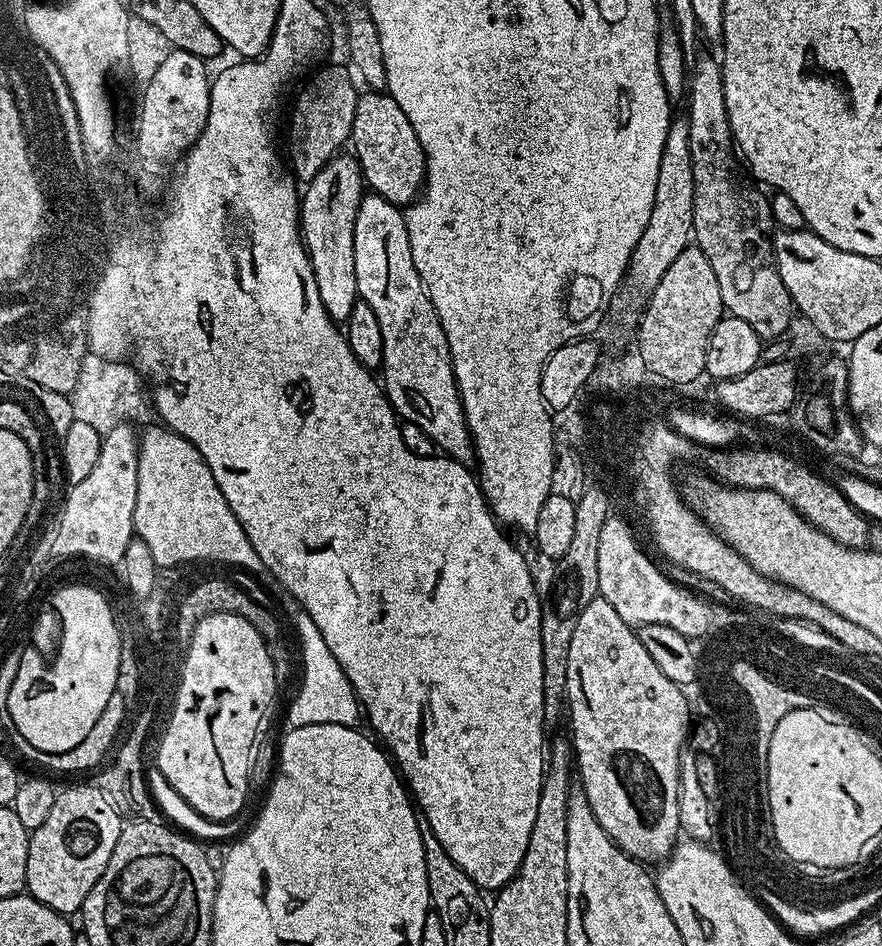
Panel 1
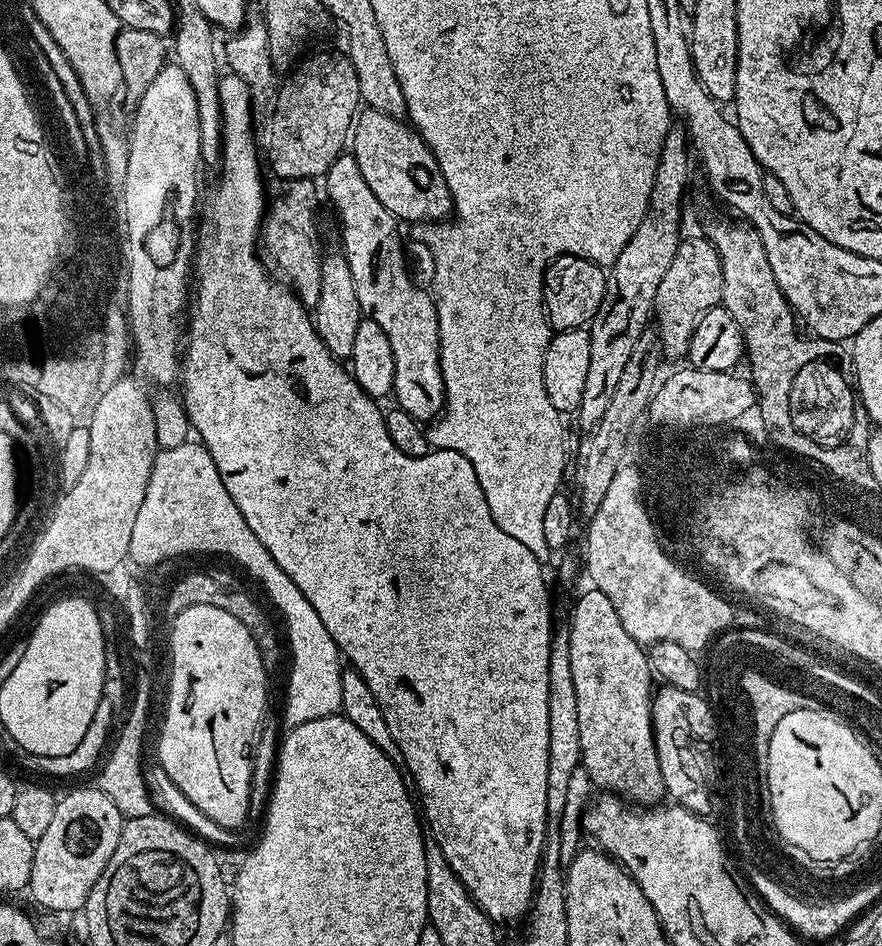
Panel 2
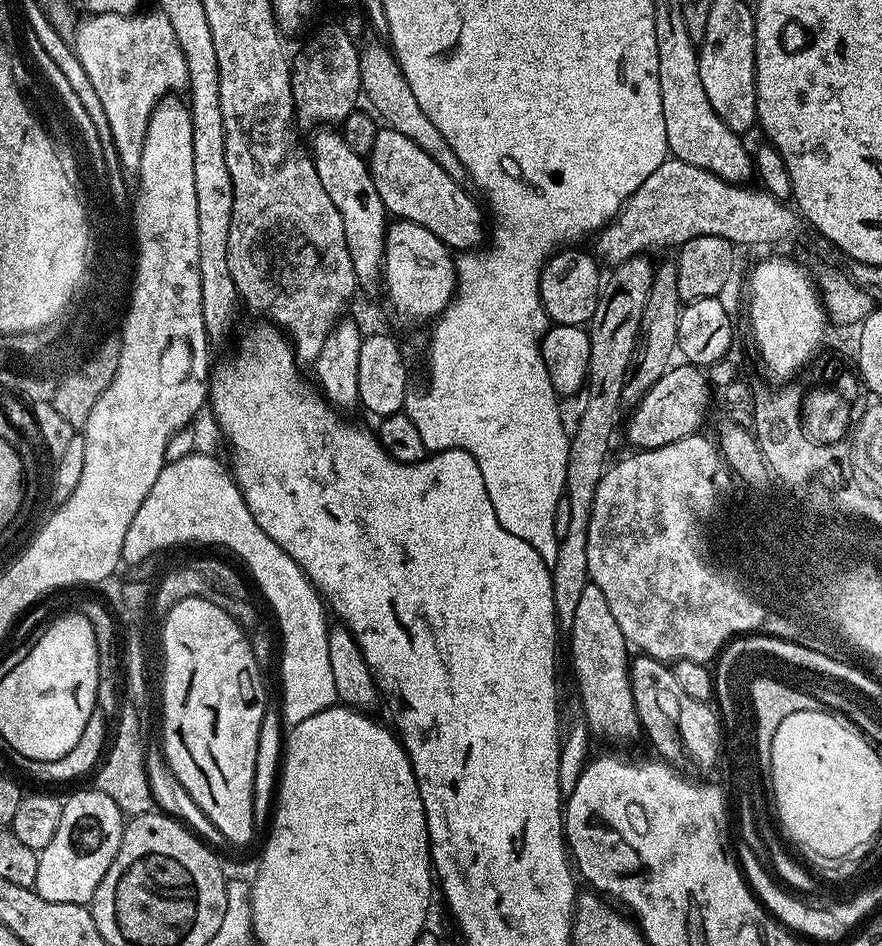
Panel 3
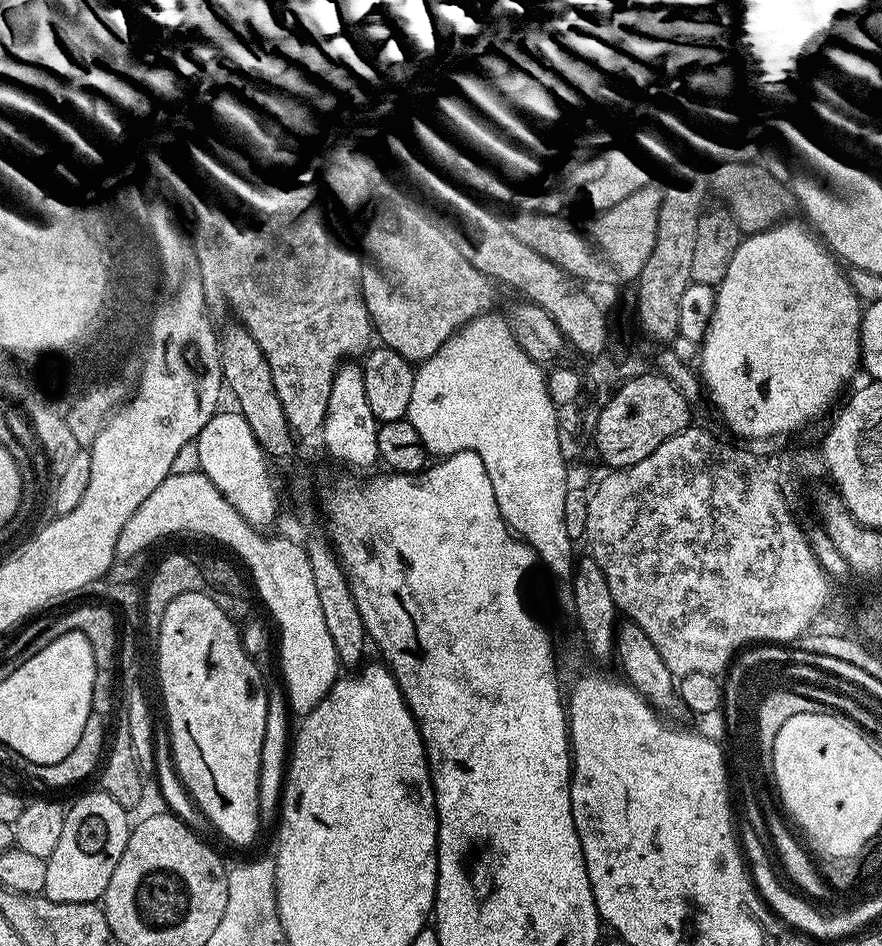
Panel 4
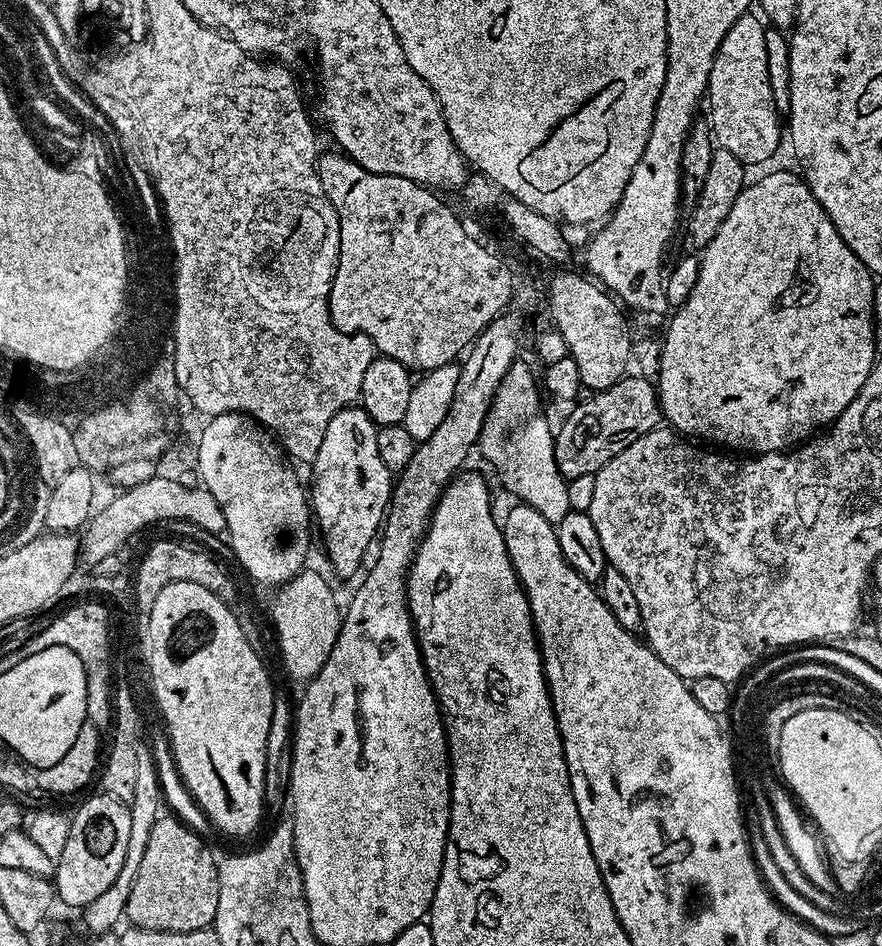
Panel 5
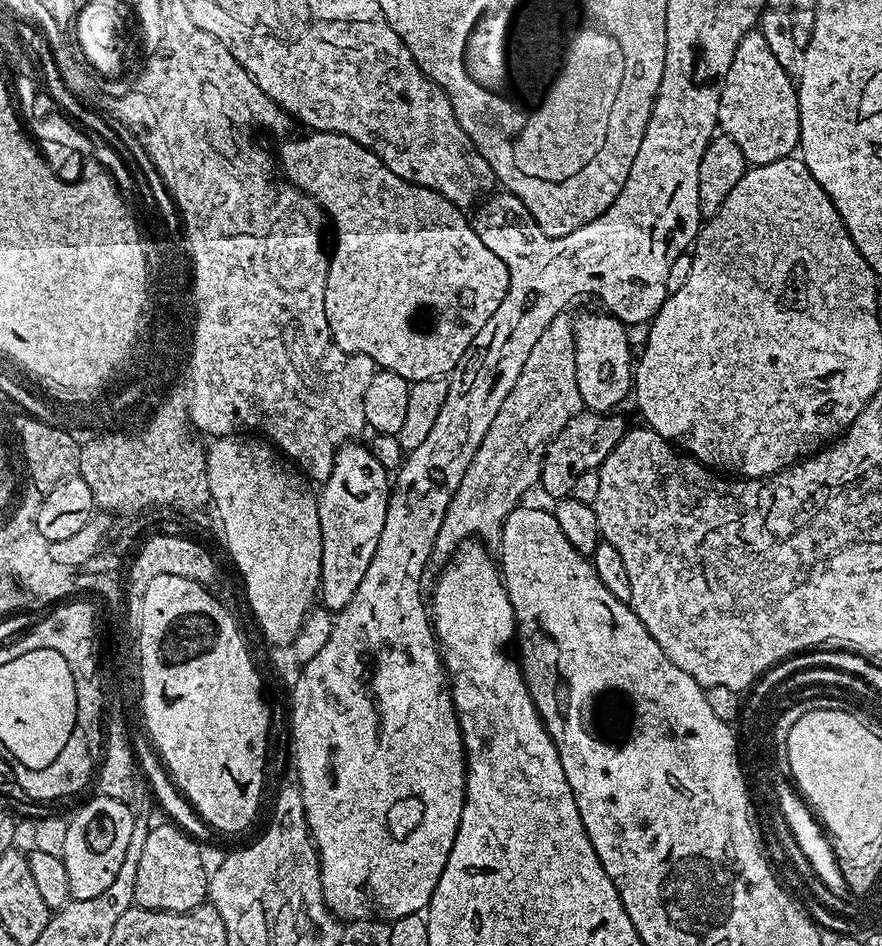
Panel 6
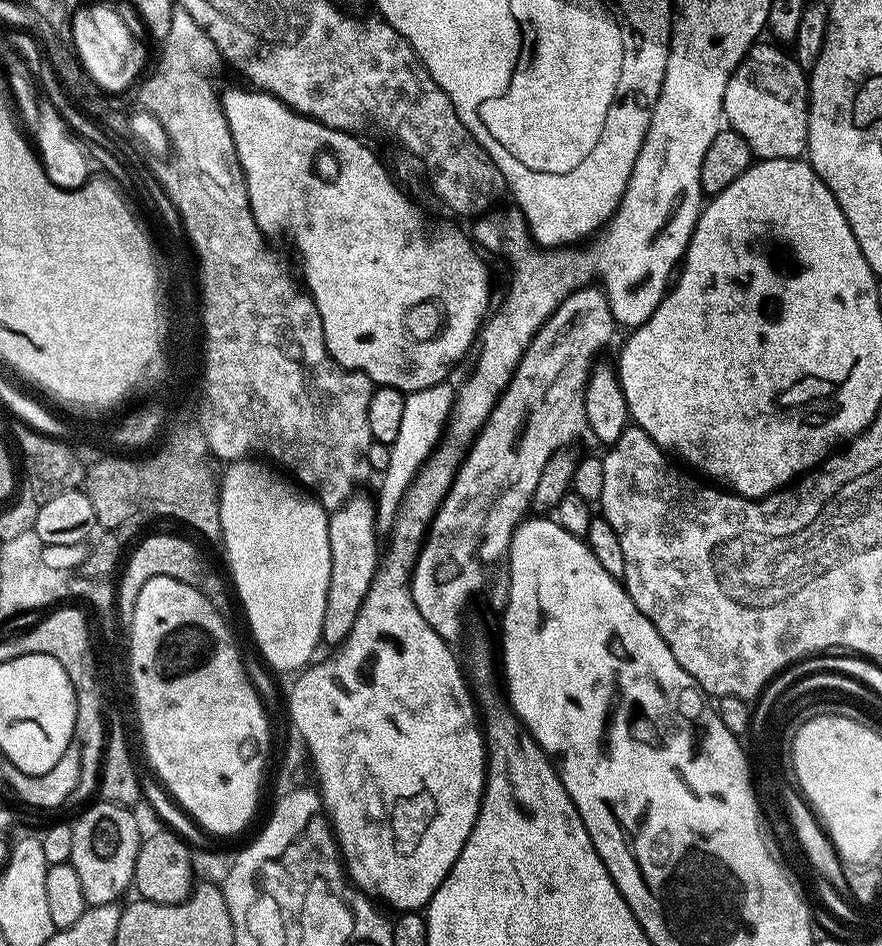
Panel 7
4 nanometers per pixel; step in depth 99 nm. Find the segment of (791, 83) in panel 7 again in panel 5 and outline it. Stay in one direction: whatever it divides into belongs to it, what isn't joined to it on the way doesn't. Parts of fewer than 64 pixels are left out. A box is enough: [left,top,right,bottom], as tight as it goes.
[706,14,782,166]

